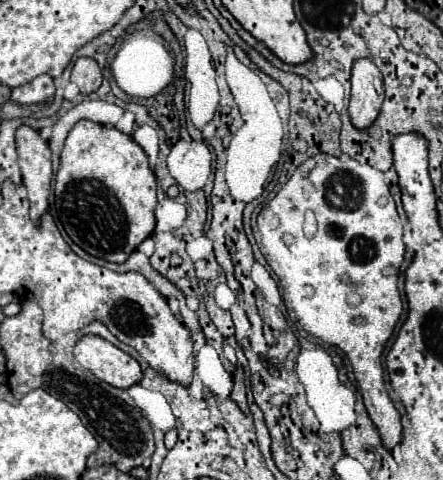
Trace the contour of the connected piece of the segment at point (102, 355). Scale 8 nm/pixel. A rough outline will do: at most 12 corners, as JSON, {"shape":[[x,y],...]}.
{"shape":[[100,336],[80,338],[74,356],[114,388],[144,376],[130,354]]}

